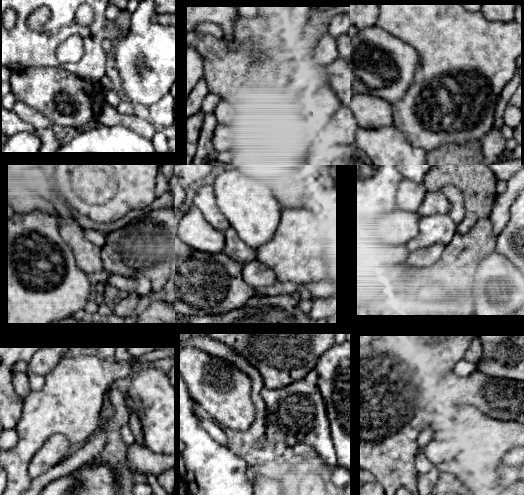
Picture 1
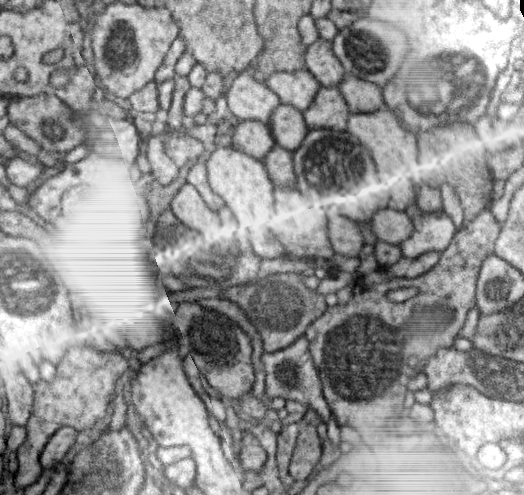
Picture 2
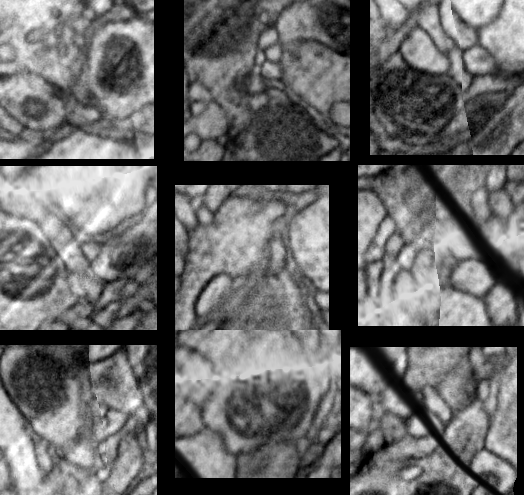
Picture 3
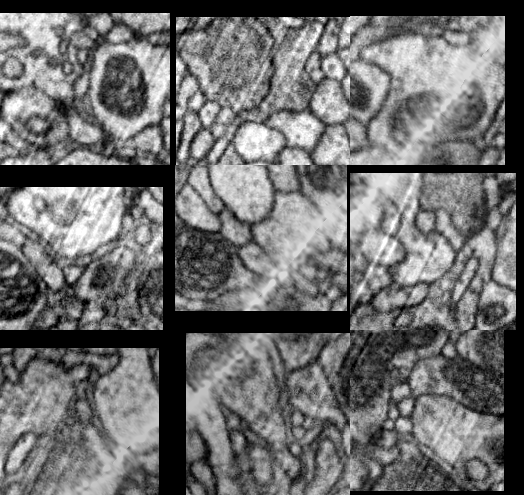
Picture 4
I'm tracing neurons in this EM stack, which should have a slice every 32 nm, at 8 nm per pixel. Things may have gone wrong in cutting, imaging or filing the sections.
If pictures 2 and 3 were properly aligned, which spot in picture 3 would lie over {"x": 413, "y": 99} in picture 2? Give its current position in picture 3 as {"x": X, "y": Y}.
{"x": 235, "y": 422}

